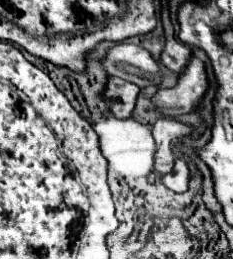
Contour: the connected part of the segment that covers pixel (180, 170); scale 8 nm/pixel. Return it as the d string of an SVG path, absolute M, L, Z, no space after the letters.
M178 159L178 161L174 163L172 173L168 173L168 175L162 177L162 183L164 183L168 189L172 189L174 193L184 193L184 191L188 189L188 177L190 177L190 171L188 171L186 161L184 161L184 159Z

